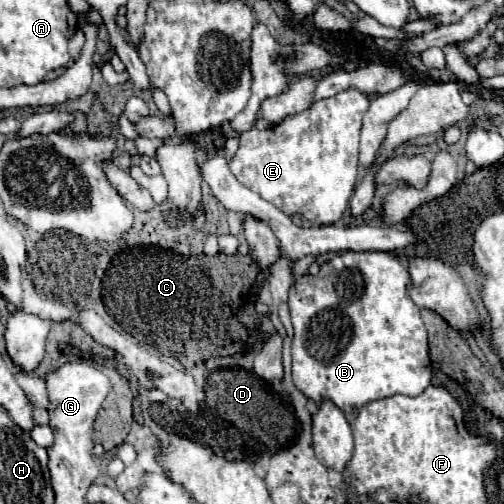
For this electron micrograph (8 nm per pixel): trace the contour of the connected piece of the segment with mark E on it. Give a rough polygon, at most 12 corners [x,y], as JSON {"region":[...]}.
{"region":[[351,87],[239,137],[231,173],[283,213],[341,219],[369,99]]}

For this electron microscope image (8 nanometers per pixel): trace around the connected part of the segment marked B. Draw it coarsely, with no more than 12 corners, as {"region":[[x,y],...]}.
{"region":[[343,251],[289,293],[293,381],[341,411],[431,383],[409,273]]}

